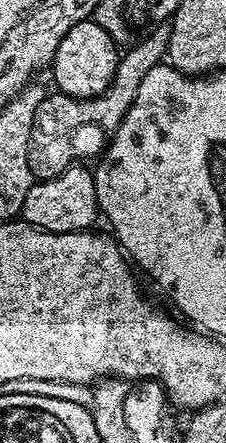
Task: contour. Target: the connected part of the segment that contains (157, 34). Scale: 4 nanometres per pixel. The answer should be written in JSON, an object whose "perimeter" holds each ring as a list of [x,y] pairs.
{"perimeter":[[[161,24],[150,38],[130,45],[120,55],[113,82],[100,98],[72,98],[60,92],[46,93],[43,104],[37,109],[37,124],[33,132],[33,145],[29,148],[29,163],[34,175],[44,180],[53,178],[67,169],[74,160],[85,160],[88,154],[100,155],[113,133],[119,128],[123,116],[139,92],[139,84],[151,68],[162,65],[169,48],[169,27]]]}

